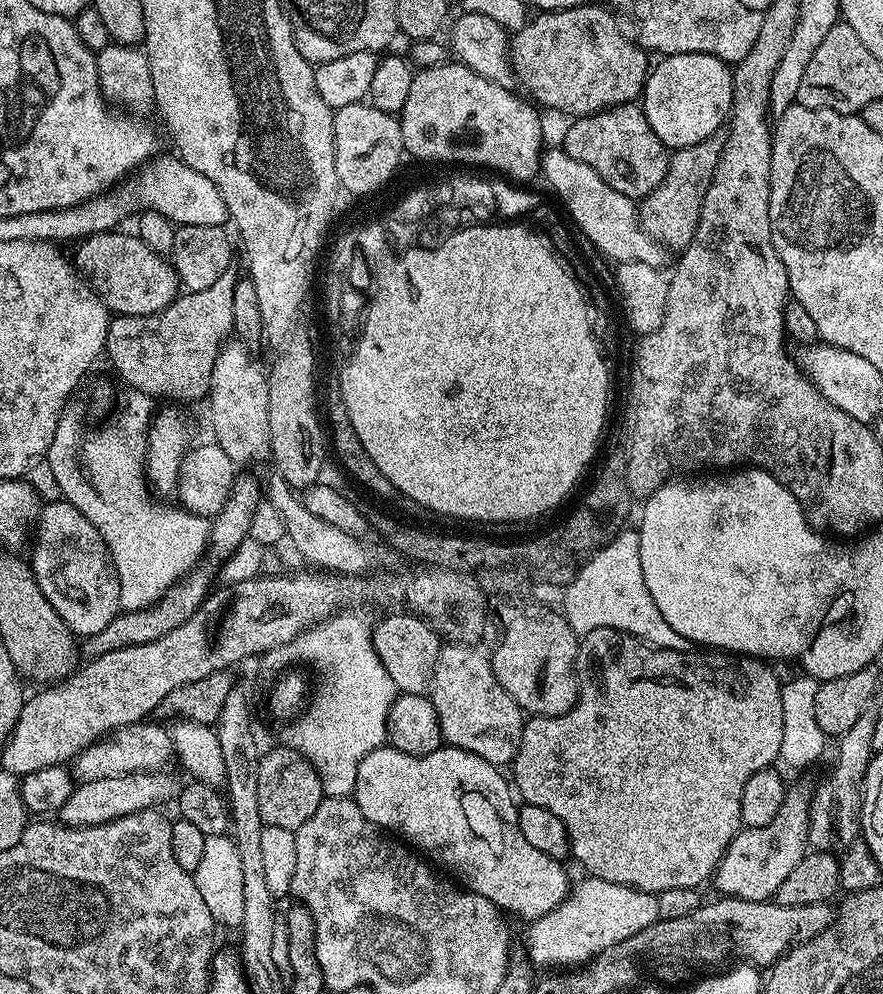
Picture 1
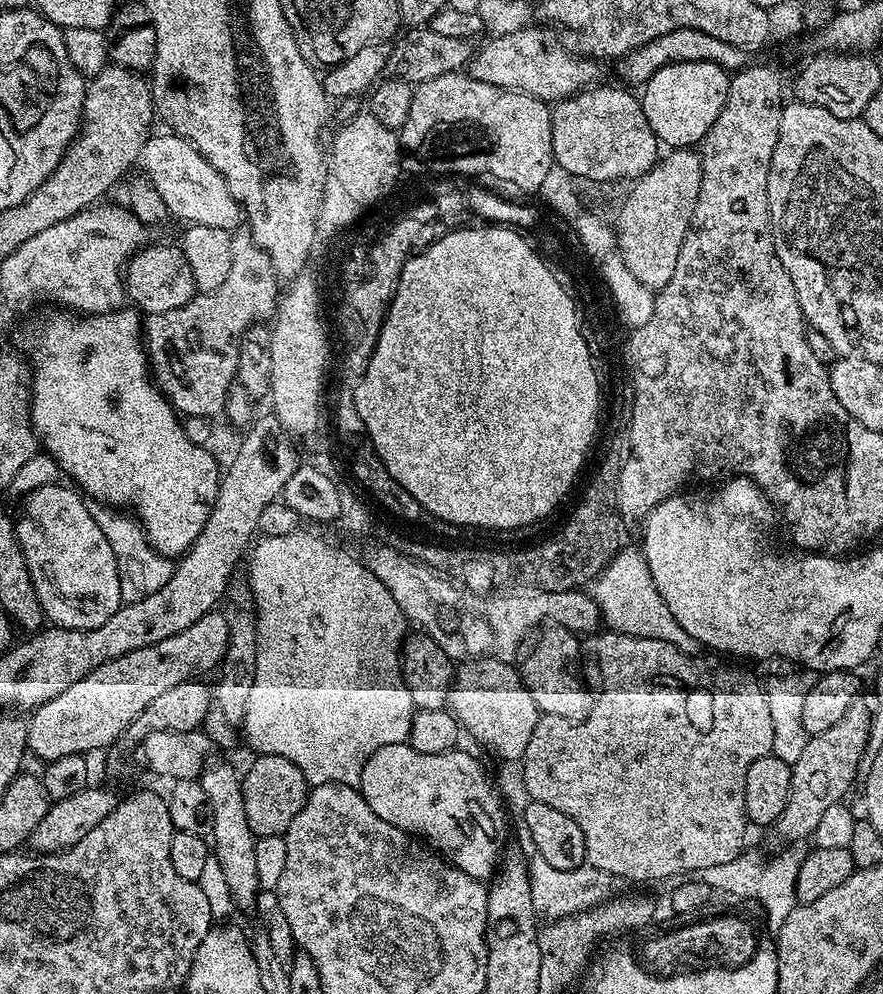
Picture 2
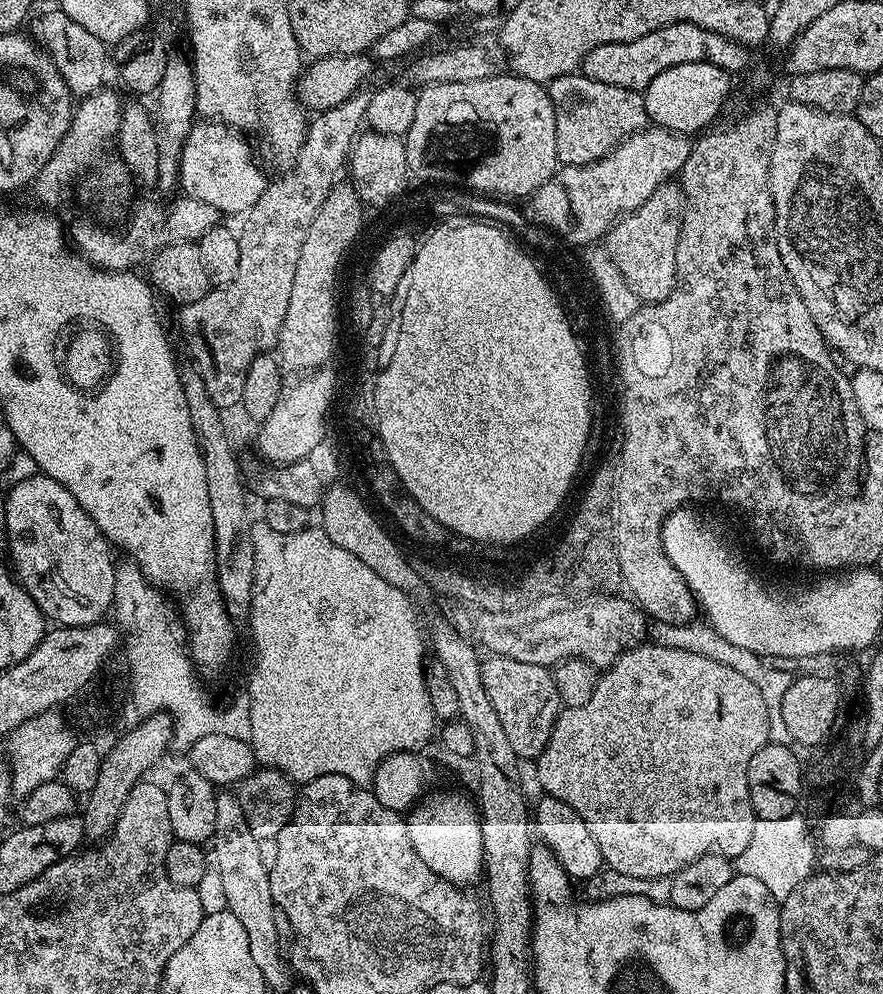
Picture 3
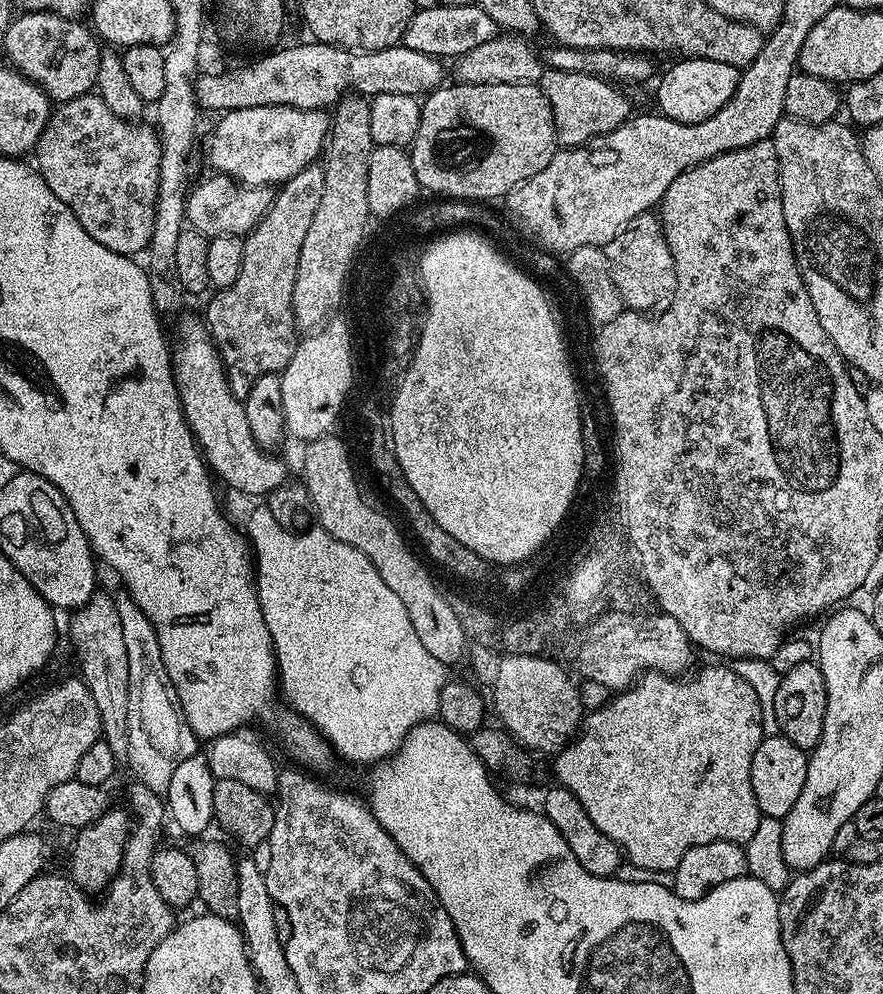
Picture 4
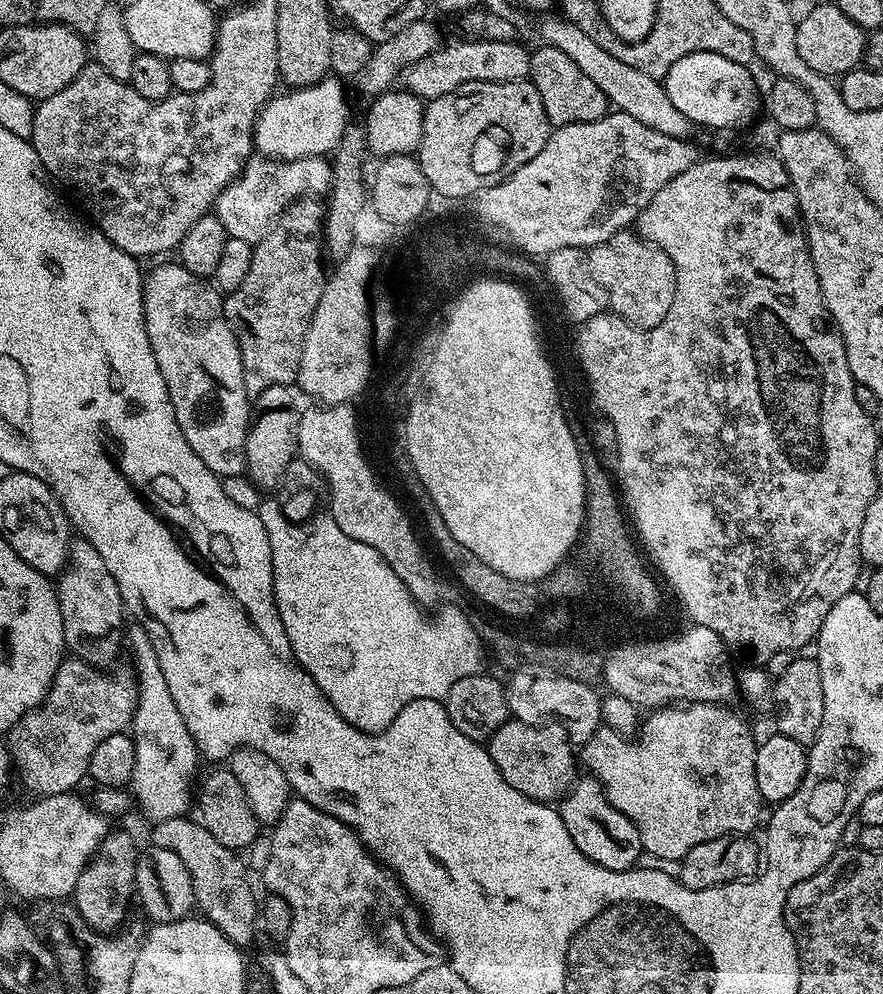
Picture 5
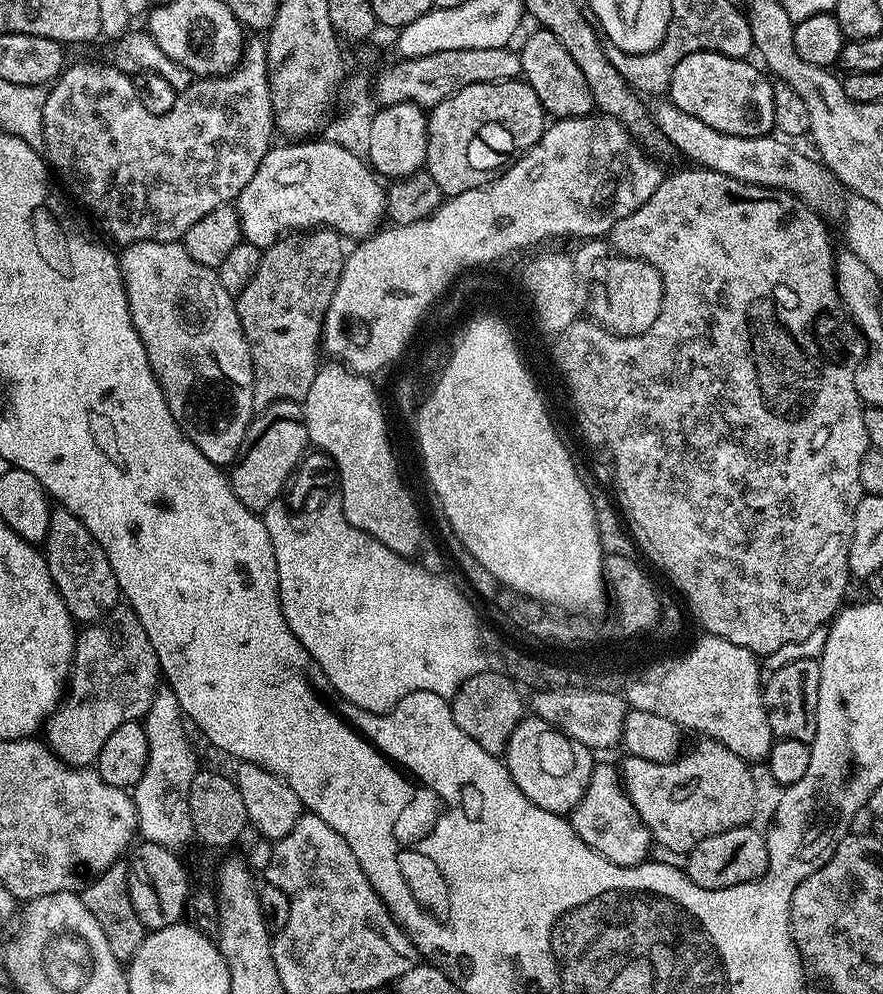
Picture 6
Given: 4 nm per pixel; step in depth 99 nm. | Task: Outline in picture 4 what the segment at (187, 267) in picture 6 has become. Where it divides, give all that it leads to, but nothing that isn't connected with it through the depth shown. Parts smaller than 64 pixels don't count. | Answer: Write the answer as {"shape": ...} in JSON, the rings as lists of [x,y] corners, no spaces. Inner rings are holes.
{"shape":[[[188,316],[181,322],[180,341],[174,344],[172,373],[176,376],[184,421],[200,445],[205,464],[217,477],[220,475],[234,491],[244,496],[260,498],[268,497],[275,488],[286,483],[289,479],[287,466],[278,457],[272,456],[276,454],[261,448],[254,434],[250,434],[246,410],[230,390],[220,351],[201,317],[199,320],[196,316]]]}

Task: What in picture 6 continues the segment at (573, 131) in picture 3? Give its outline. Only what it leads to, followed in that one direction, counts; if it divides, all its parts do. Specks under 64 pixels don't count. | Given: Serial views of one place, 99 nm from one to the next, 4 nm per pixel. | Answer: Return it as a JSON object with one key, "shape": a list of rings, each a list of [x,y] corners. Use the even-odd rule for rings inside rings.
{"shape":[[[543,30],[535,31],[525,38],[524,45],[518,48],[518,55],[523,79],[532,87],[534,94],[538,94],[538,102],[542,102],[545,113],[561,120],[593,115],[590,86],[582,75],[582,70],[578,70],[574,58],[570,58],[566,46],[562,46],[554,34]]]}

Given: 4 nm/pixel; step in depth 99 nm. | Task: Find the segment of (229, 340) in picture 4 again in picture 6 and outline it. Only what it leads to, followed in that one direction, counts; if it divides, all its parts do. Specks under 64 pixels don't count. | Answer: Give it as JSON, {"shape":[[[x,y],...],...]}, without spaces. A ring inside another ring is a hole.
{"shape":[[[325,227],[278,238],[263,249],[258,274],[235,297],[236,313],[250,346],[257,409],[263,410],[277,400],[302,402],[310,391],[322,360],[324,315],[344,269],[346,248],[340,243],[340,233]]]}

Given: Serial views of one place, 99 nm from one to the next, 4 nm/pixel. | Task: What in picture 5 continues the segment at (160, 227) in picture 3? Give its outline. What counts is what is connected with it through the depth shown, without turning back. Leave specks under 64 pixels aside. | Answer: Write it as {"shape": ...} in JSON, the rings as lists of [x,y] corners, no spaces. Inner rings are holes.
{"shape":[[[307,156],[297,160],[256,158],[245,167],[235,180],[230,182],[230,186],[226,186],[226,190],[222,190],[222,194],[218,194],[214,214],[218,218],[218,222],[222,222],[222,226],[228,231],[229,236],[242,238],[242,242],[250,242],[254,246],[276,223],[277,216],[282,215],[293,201],[323,197],[331,187],[332,165],[325,157]]]}

